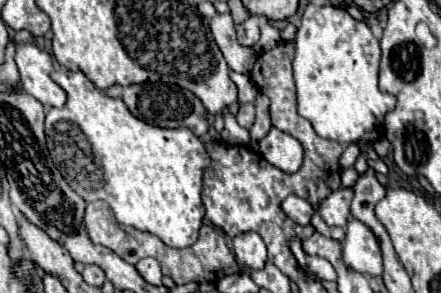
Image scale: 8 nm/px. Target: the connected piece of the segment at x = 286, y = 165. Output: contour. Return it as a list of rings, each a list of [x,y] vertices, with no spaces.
[[[272,127],[270,133],[262,141],[258,141],[258,149],[268,163],[286,173],[294,173],[302,165],[304,149],[300,141],[276,127]]]

